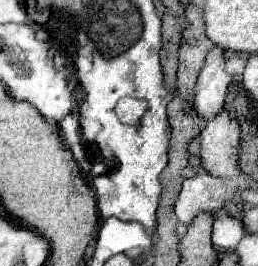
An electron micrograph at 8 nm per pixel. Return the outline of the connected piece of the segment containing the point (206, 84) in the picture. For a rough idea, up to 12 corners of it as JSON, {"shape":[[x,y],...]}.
{"shape":[[212,47],[198,77],[194,109],[212,119],[224,107],[232,77],[224,51]]}

